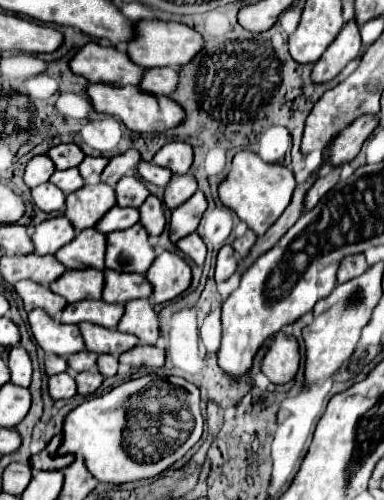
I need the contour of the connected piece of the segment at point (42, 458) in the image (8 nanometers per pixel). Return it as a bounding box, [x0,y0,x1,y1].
[29,434,75,470]

